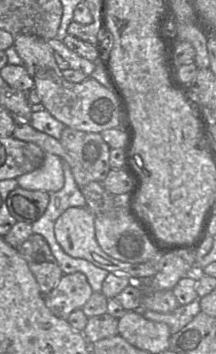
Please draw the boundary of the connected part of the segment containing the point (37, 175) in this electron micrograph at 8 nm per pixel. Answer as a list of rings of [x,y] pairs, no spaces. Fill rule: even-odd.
[[[45,153],[43,163],[37,169],[16,178],[18,187],[28,190],[56,192],[64,185],[61,158]]]

